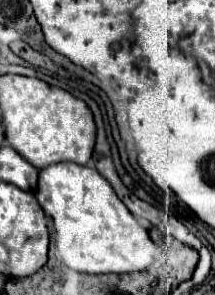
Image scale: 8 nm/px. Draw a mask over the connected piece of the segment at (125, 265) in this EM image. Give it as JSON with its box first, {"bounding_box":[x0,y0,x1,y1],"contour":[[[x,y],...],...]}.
{"bounding_box":[35,163,157,273],"contour":[[[55,163],[39,171],[35,197],[53,217],[55,243],[65,265],[79,273],[133,273],[155,261],[157,247],[129,209],[119,201],[111,185],[87,165]]]}

